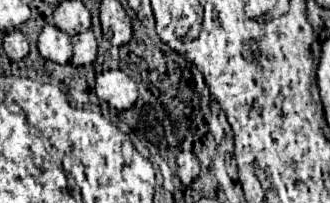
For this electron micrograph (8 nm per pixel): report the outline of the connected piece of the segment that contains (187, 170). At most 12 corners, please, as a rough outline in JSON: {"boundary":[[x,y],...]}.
{"boundary":[[193,152],[177,156],[177,176],[191,184],[199,176],[199,162]]}

